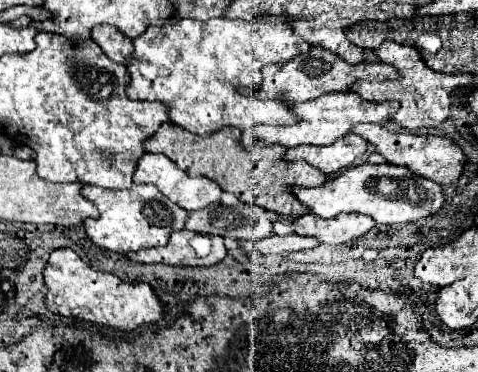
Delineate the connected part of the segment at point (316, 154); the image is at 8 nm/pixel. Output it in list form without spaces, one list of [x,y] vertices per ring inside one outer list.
[[[349,133],[341,139],[337,139],[333,145],[327,147],[313,147],[313,145],[301,145],[297,149],[289,149],[285,153],[287,161],[303,159],[315,169],[319,169],[325,175],[339,173],[353,165],[355,159],[359,159],[367,151],[367,141],[361,135]]]

